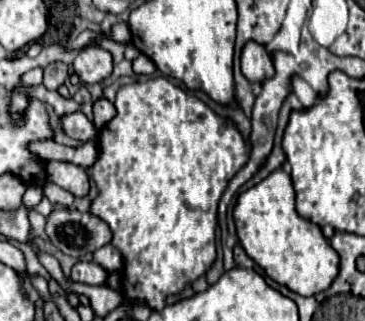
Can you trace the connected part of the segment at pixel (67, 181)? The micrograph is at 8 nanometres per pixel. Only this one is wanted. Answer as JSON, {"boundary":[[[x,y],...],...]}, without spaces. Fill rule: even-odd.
{"boundary":[[[49,161],[47,179],[51,183],[57,183],[59,187],[71,191],[75,197],[85,197],[89,193],[89,177],[87,177],[85,169],[73,165],[73,163]]]}

